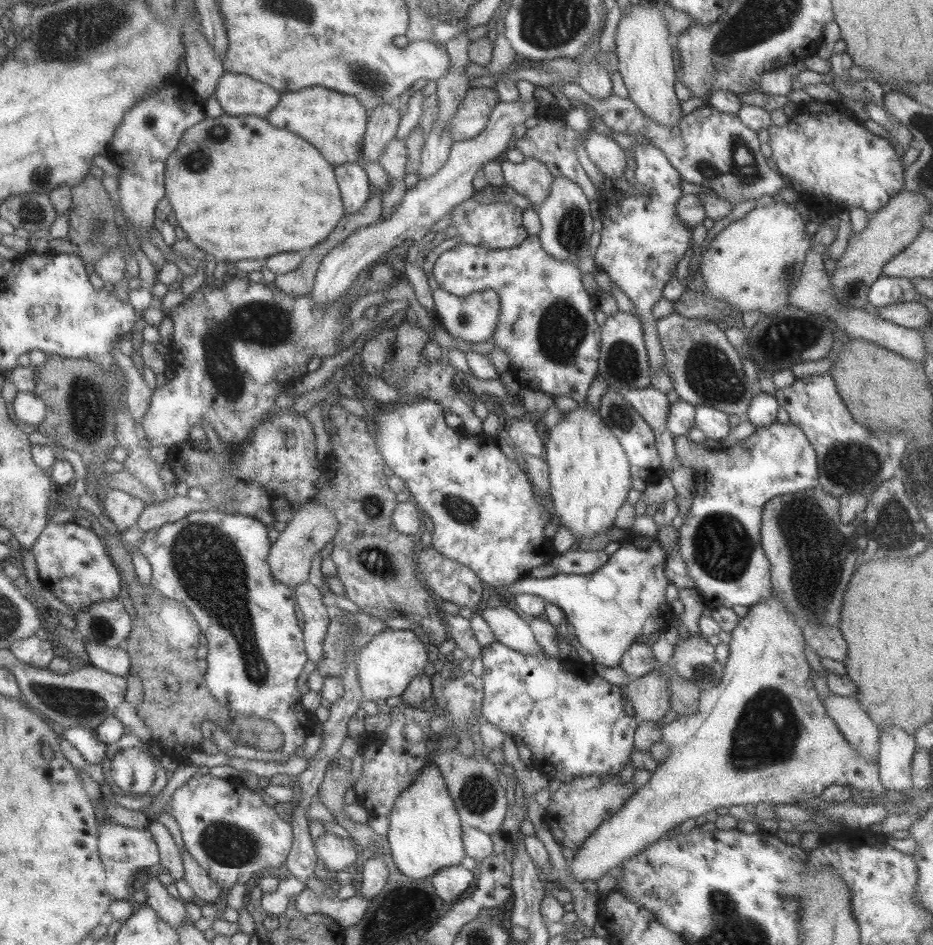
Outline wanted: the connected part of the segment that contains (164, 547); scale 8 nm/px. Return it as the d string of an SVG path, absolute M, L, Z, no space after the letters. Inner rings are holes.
M215 509L206 511L189 512L177 522L167 522L157 529L144 531L136 551L150 564L152 575L149 585L167 600L185 606L204 634L208 642L204 673L206 688L229 712L273 722L282 736L282 746L269 752L233 742L229 734L212 721L204 721L200 725L202 738L214 743L229 758L284 763L287 756L301 748L305 738L312 733L314 721L312 714L301 705L296 688L296 680L308 658L302 630L297 627L293 610L296 603L294 589L278 581L270 572L268 550L271 542L265 525L255 517L229 515Z

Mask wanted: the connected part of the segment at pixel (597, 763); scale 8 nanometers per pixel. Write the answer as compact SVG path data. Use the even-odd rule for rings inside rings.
M492 642L489 646L482 647L481 660L483 665L482 671L482 703L480 706L480 716L489 722L489 725L499 729L503 733L511 733L513 738L517 739L527 749L531 751L531 767L539 770L539 773L549 780L558 779L561 783L569 782L572 778L579 776L615 776L625 765L630 764L629 755L634 749L634 732L638 726L638 721L625 715L623 704L621 704L621 694L617 685L609 684L602 679L597 673L589 670L581 670L575 664L569 664L561 661L561 658L549 658L546 655L523 654L517 652L501 642Z

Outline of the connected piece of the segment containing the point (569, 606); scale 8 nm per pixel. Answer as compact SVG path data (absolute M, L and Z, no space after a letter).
M638 536L633 542L619 545L619 550L609 555L608 561L592 573L578 575L556 573L537 579L525 576L505 588L507 594L514 596L531 594L558 606L563 611L565 620L573 626L577 642L591 654L593 662L601 666L619 667L622 654L634 642L635 636L658 634L671 624L673 614L665 600L665 587L668 584L664 573L665 563L666 555L659 540L654 537Z

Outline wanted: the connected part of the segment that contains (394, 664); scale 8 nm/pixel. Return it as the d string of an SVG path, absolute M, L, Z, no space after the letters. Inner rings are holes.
M386 628L376 634L358 652L357 676L358 685L362 692L362 700L375 701L378 698L400 696L405 687L423 673L423 666L427 662L427 649L412 630L393 630Z

